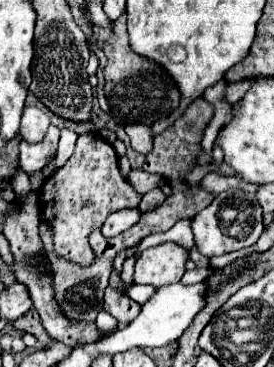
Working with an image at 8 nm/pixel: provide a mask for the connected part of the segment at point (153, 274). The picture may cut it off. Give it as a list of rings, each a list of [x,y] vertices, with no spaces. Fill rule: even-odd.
[[[164,242],[160,246],[148,248],[140,254],[136,262],[134,282],[152,284],[156,288],[176,284],[186,272],[186,262],[190,260],[190,250],[176,242]]]

